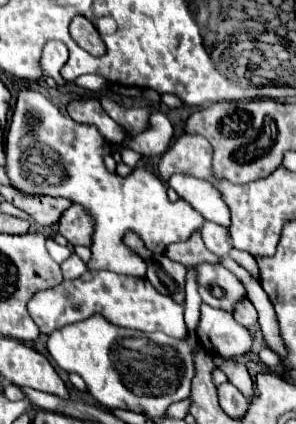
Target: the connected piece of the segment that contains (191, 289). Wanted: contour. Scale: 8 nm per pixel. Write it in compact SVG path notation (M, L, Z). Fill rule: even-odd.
M190 269L190 275L192 279L186 279L186 301L184 301L184 309L186 309L186 327L188 331L196 333L196 325L198 325L198 319L200 319L200 295L198 295L198 289L196 289L196 273L194 269Z

